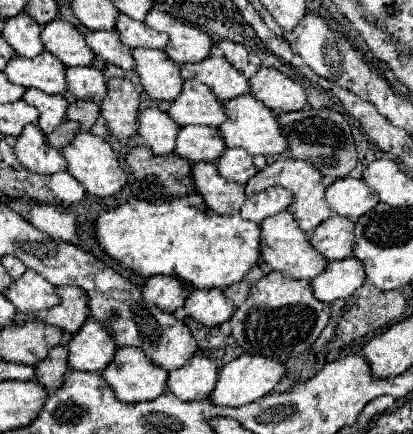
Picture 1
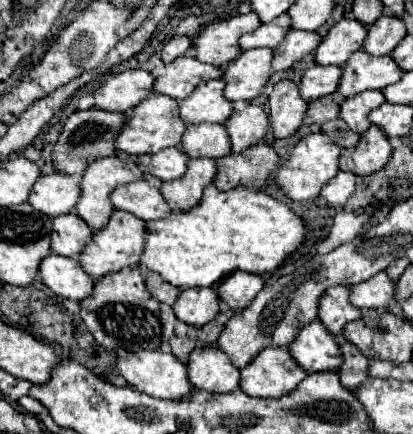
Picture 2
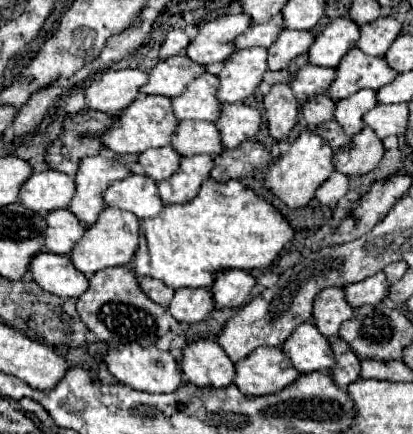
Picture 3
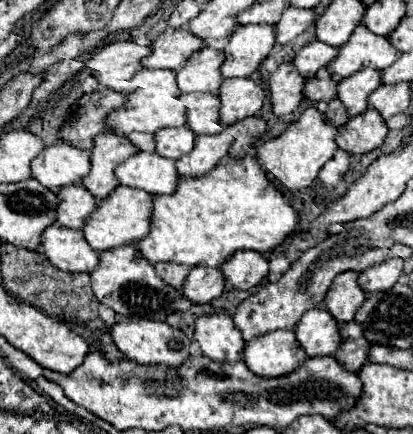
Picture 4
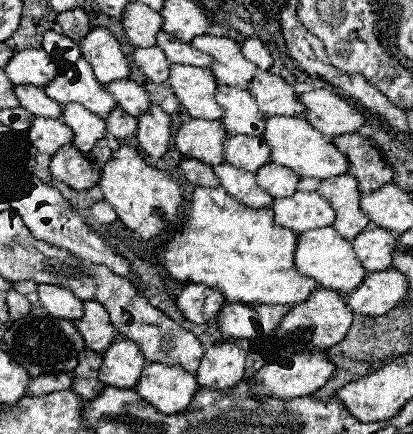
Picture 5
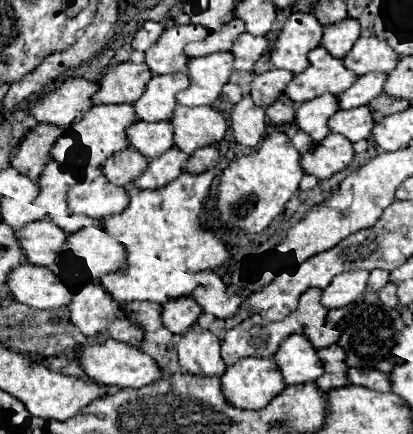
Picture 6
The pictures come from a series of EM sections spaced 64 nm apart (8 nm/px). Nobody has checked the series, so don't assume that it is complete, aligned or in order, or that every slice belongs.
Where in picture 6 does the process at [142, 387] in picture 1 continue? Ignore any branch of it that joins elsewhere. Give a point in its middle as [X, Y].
[250, 384]

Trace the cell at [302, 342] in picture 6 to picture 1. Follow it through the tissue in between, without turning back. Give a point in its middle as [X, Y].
[91, 349]

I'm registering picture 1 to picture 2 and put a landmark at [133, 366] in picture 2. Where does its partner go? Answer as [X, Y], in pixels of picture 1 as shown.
[279, 366]

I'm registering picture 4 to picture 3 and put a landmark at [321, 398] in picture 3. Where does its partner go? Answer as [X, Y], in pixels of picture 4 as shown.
[337, 382]

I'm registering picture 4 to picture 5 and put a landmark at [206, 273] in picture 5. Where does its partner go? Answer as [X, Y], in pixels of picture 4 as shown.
[233, 237]

